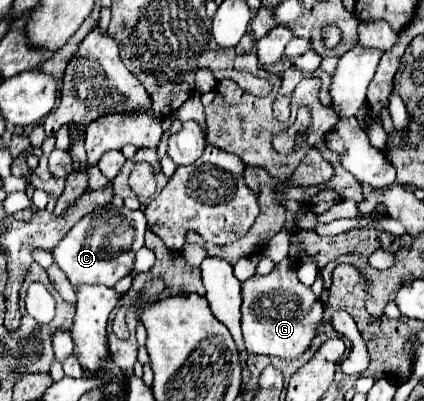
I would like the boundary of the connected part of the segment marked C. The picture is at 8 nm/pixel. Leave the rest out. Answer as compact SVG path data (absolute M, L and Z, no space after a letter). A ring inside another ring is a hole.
M107 204L81 218L67 232L67 236L55 246L53 256L57 266L65 272L65 276L71 280L73 286L79 284L115 286L121 278L133 272L135 254L143 248L145 230L147 230L147 220L141 210L129 210L125 206L117 208ZM121 256L123 256L123 266L121 266Z

